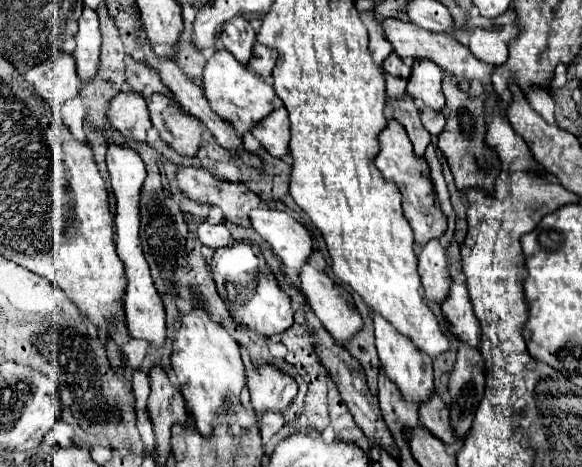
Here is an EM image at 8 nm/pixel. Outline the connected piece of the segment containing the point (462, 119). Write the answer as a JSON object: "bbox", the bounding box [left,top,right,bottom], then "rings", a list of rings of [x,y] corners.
{"bbox":[438,78,500,192],"rings":[[[444,78],[444,96],[446,96],[446,126],[438,136],[438,148],[448,160],[456,188],[466,192],[468,188],[494,190],[494,182],[500,174],[498,154],[484,142],[486,138],[486,118],[484,118],[484,100],[470,100],[468,94],[458,90],[456,78]]]}

